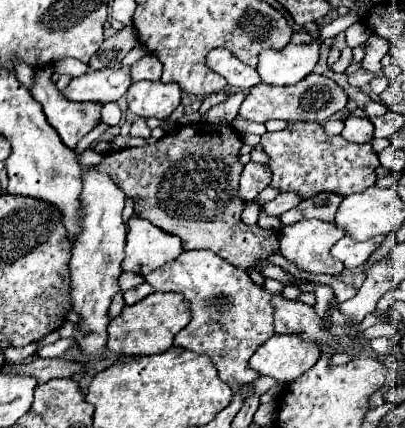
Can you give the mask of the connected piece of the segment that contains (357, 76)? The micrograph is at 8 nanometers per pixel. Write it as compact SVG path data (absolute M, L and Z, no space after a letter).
M359 68L357 72L353 72L353 74L349 74L349 84L351 86L365 86L365 84L369 84L373 80L373 74L369 72L369 70L363 70L363 68Z

